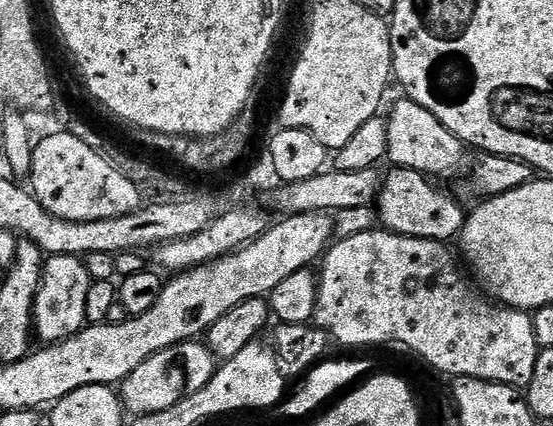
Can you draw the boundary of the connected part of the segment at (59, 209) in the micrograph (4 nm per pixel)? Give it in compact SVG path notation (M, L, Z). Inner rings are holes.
M64 132L53 136L42 136L34 143L34 148L29 171L29 179L31 178L29 189L41 204L41 208L48 210L53 217L70 222L96 222L132 214L134 210L139 209L141 199L133 180L121 176L121 172L117 172L117 168L112 168L109 160L105 160L105 156L89 148L87 141L78 133Z

